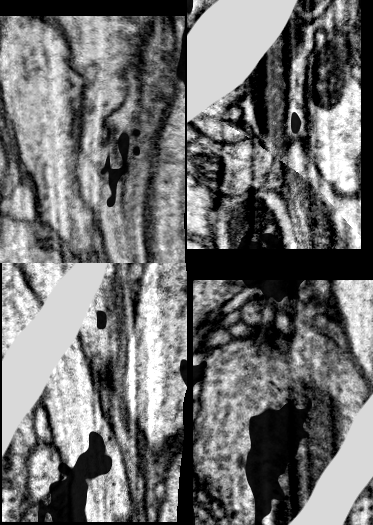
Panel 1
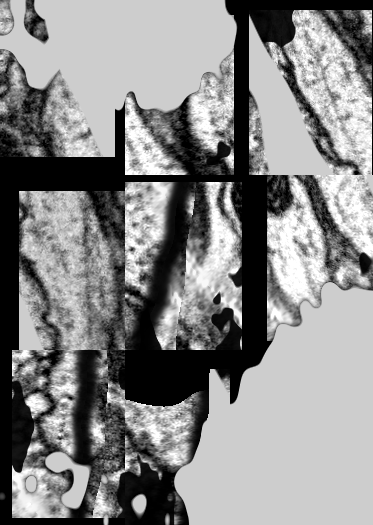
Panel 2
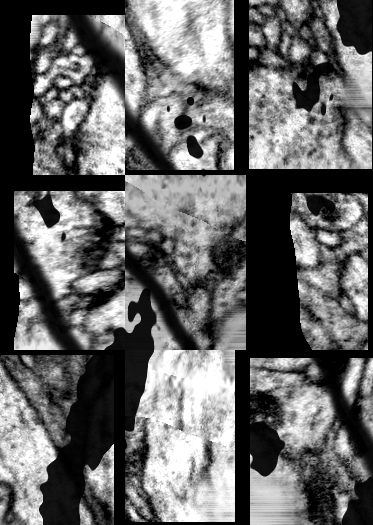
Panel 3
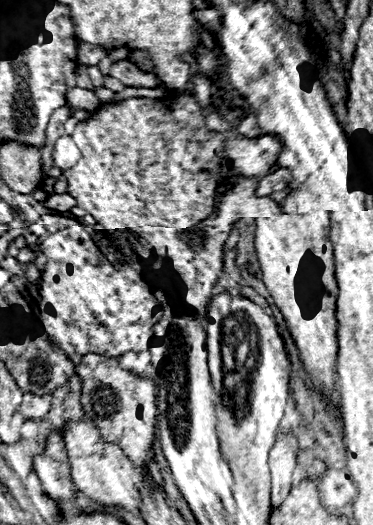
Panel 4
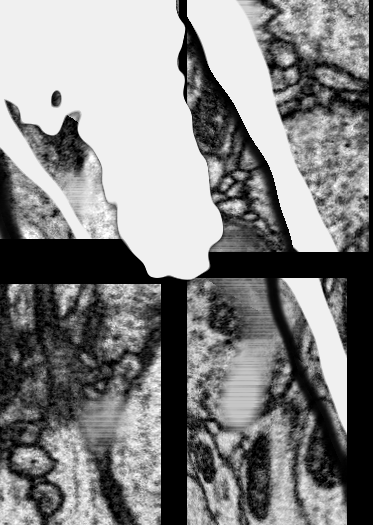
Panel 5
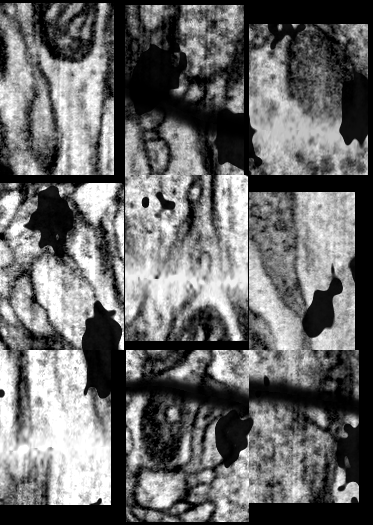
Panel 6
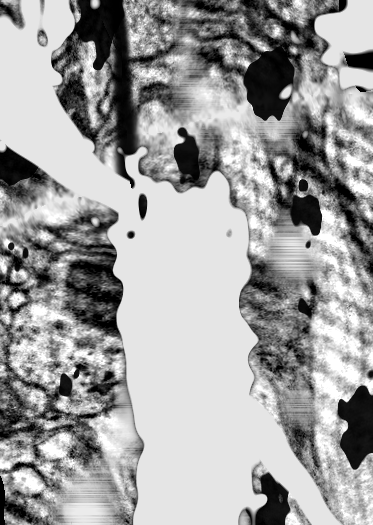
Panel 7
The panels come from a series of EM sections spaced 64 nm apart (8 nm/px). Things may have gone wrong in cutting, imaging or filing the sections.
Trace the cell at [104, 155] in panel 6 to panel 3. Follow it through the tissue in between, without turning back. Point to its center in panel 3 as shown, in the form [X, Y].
[160, 127]

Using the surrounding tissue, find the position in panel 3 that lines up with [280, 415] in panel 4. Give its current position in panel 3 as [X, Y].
[147, 99]

